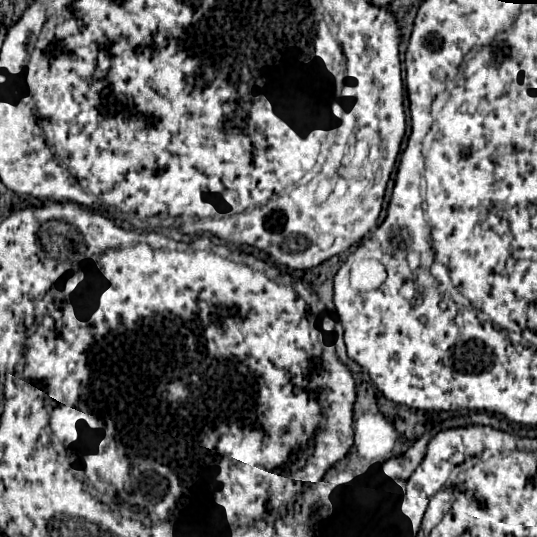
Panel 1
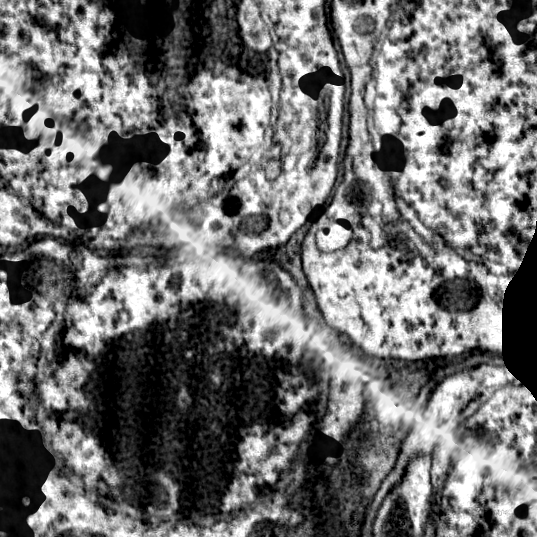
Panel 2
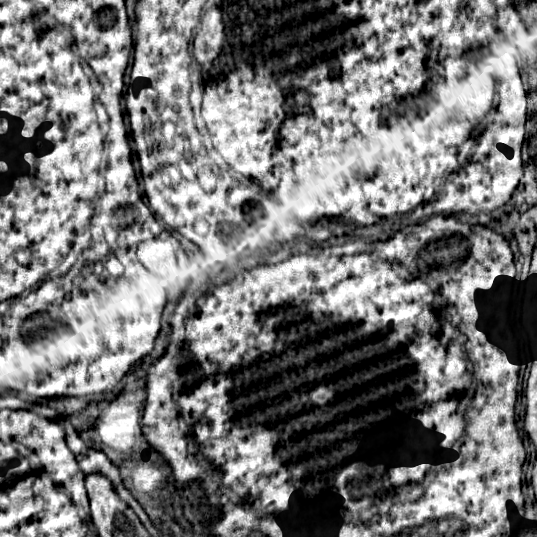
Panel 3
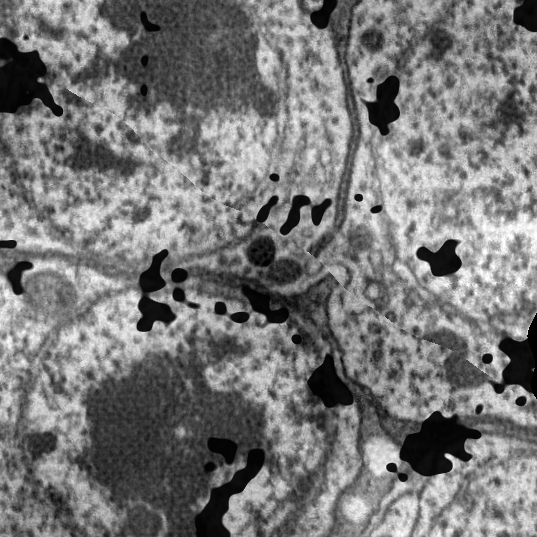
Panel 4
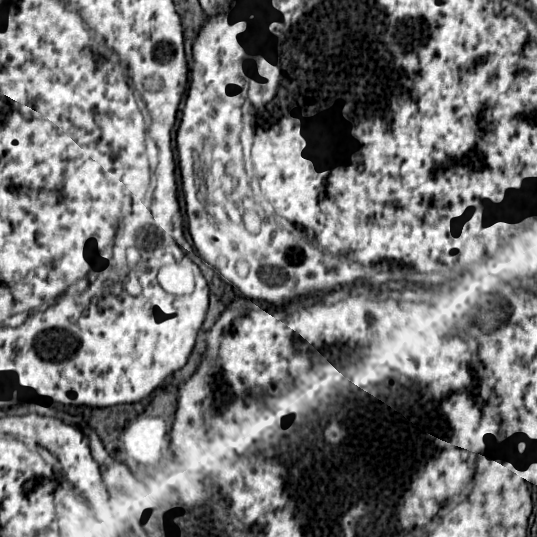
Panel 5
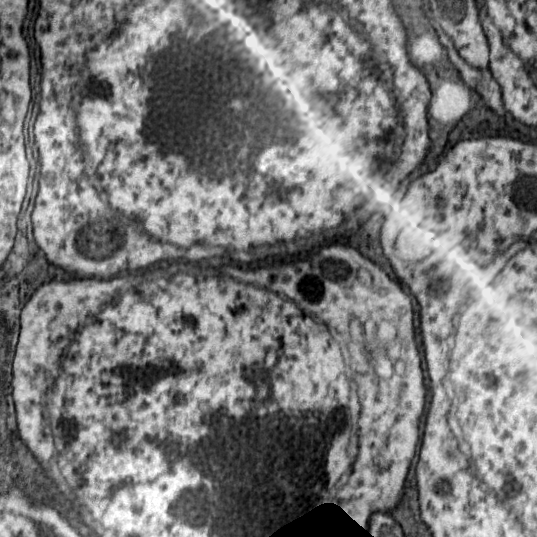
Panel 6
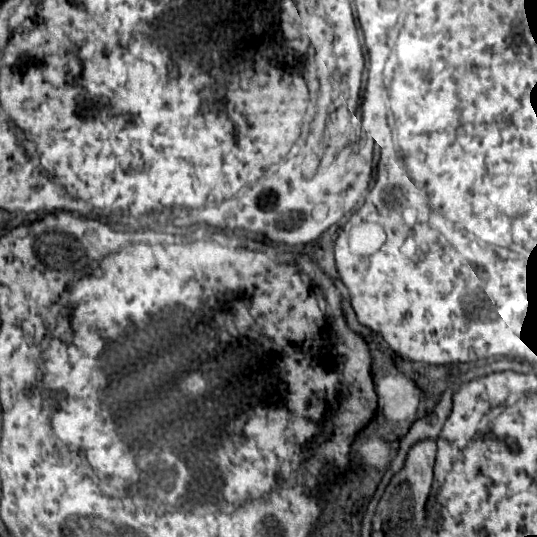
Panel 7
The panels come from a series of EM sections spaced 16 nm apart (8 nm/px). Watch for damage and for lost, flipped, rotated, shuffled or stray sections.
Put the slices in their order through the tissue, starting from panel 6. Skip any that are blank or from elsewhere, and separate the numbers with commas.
6, 4, 1, 7, 3, 5, 2

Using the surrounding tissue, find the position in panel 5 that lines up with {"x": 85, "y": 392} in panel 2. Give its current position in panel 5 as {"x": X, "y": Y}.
{"x": 451, "y": 434}

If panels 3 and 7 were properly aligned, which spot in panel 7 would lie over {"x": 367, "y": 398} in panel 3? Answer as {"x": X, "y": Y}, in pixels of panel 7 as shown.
{"x": 148, "y": 390}

